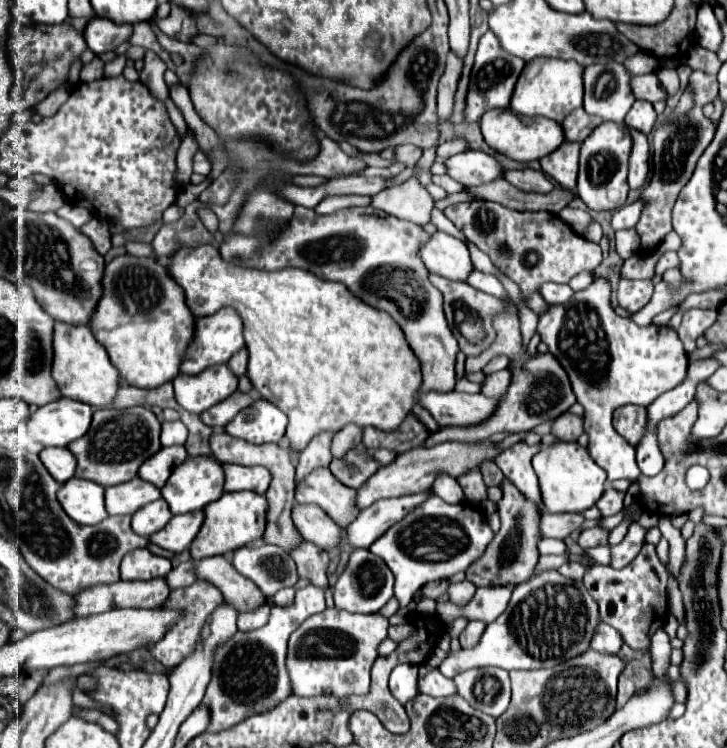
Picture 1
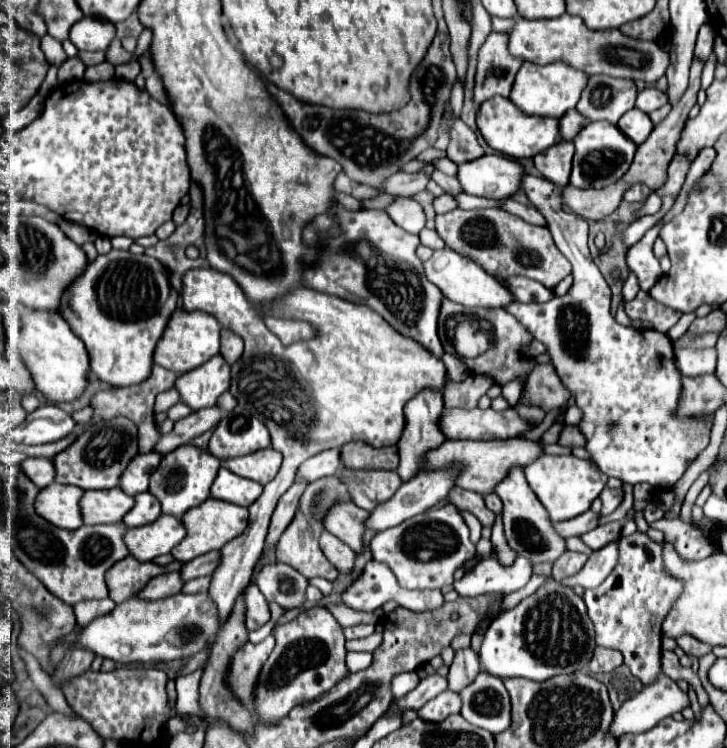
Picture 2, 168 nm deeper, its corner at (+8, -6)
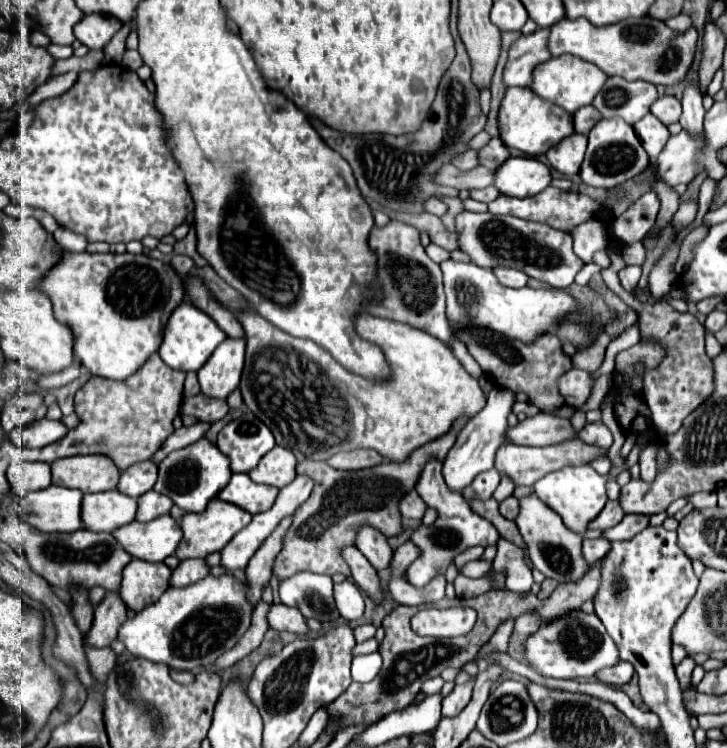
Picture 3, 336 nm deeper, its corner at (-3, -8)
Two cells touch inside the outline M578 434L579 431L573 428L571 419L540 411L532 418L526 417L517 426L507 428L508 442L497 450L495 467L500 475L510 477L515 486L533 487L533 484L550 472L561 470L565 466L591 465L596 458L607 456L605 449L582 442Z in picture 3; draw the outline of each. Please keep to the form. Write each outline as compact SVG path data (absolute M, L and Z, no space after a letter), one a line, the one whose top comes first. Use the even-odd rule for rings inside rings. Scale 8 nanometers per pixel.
M540 411L532 418L526 417L515 427L509 426L506 439L511 444L544 447L578 438L578 434L579 431L573 428L571 419Z
M579 438L544 447L530 447L507 442L500 446L495 454L495 467L500 475L510 477L515 486L533 487L533 484L546 474L550 474L550 472L561 470L565 466L591 465L596 458L607 456L606 453L605 449L584 443Z

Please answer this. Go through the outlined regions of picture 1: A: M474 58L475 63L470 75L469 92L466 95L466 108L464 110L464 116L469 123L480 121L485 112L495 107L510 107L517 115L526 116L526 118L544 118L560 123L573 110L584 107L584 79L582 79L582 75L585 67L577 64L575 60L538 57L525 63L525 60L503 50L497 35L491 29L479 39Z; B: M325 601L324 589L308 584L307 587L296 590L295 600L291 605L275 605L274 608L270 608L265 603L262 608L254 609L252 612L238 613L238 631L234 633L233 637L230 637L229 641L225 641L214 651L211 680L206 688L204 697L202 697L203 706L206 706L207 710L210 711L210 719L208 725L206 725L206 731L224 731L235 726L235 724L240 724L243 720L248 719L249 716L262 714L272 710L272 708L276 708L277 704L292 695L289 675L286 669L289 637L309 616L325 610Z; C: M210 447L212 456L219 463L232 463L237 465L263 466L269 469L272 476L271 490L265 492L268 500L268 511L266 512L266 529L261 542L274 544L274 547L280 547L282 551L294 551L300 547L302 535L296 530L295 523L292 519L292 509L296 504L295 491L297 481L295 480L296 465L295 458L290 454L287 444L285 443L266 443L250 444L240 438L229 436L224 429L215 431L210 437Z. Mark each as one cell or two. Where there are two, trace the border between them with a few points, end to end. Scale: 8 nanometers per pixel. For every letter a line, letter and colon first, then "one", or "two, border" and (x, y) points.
A: two, border (526, 63), (515, 82), (509, 101), (510, 106)
B: two, border (270, 608), (267, 622), (264, 625), (248, 631), (238, 631)
C: one

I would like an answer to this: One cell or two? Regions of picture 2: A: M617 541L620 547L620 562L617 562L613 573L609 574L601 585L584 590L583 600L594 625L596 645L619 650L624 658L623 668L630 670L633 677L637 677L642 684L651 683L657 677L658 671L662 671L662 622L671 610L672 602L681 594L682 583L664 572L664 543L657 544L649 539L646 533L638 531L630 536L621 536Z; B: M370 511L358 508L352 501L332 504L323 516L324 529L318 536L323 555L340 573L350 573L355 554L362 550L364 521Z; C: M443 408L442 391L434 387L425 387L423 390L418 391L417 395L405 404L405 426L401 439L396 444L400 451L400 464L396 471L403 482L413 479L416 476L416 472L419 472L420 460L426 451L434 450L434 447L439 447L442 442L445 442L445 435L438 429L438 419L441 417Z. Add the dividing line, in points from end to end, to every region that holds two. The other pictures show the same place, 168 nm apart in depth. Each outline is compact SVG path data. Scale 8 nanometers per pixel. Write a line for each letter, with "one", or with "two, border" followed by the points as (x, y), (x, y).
A: one
B: two, border (324, 529), (326, 528), (333, 533), (355, 553)
C: one

